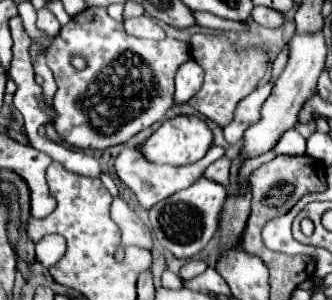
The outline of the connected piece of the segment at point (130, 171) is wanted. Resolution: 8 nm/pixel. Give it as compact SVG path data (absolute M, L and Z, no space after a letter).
M136 146L136 148L126 148L126 150L120 152L120 156L116 158L116 174L136 194L138 202L144 208L152 208L156 202L160 202L160 200L176 194L178 190L184 190L184 188L192 186L196 180L200 180L204 170L214 160L218 160L220 156L224 156L224 148L222 146L210 146L208 154L200 162L194 162L194 164L188 164L188 166L158 166L158 164L150 164L144 158L140 158L140 146Z

